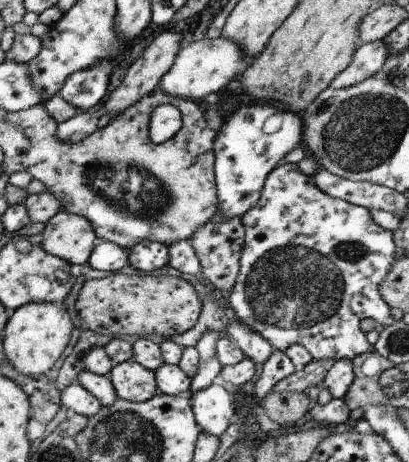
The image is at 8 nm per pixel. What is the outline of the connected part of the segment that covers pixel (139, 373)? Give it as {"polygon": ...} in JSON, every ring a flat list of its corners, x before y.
{"polygon":[[132,359,114,364,107,376,116,397,124,401,140,403,157,392,153,372]]}

